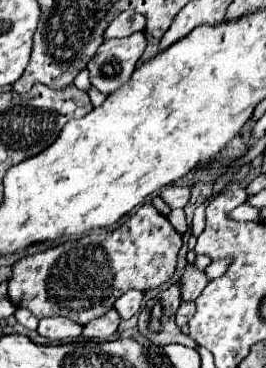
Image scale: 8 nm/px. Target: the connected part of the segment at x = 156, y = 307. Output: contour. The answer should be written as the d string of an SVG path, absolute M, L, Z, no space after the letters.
M181 281L169 285L169 289L159 291L159 295L155 299L147 301L145 309L139 313L141 335L159 349L163 349L163 337L165 335L173 335L177 339L177 343L187 345L187 347L197 345L193 339L183 335L175 323L175 313L177 313L179 303L181 303L179 285L181 285Z

